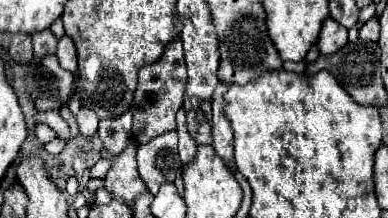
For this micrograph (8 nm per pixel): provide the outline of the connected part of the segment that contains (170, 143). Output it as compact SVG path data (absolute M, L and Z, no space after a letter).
M176 131L164 133L150 141L150 145L138 147L138 171L150 193L158 193L160 185L174 181L180 169L178 159L178 135Z

